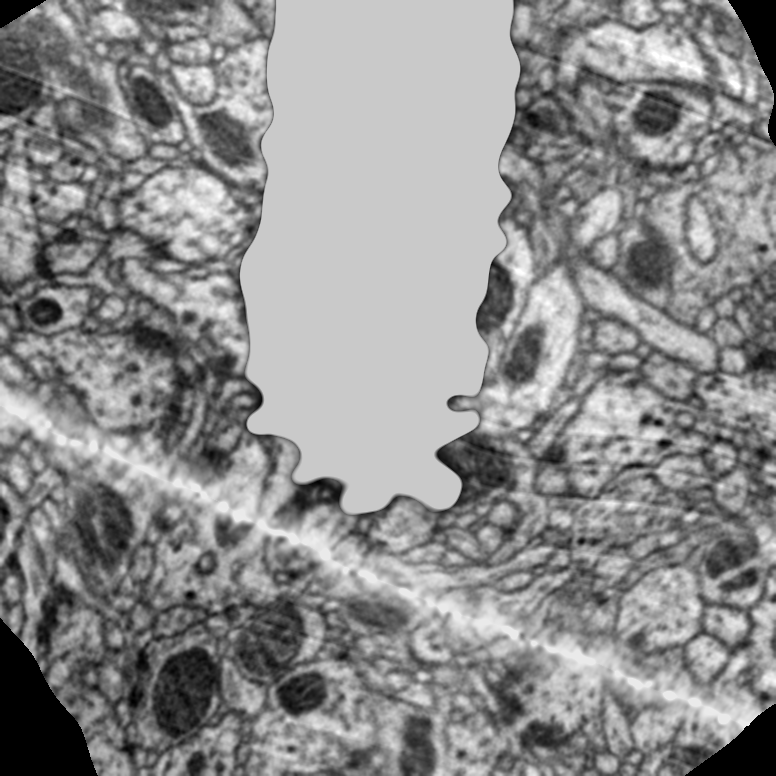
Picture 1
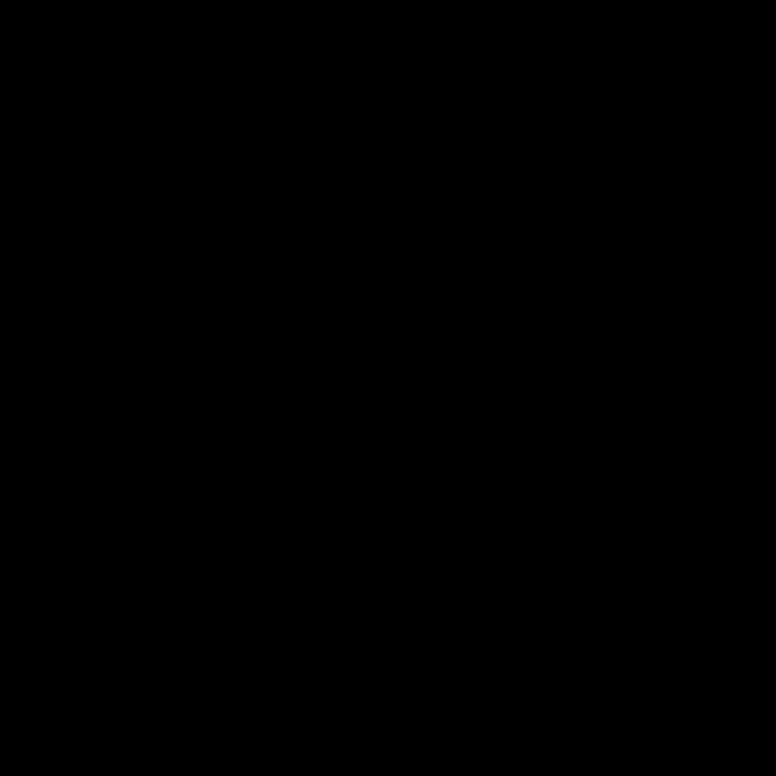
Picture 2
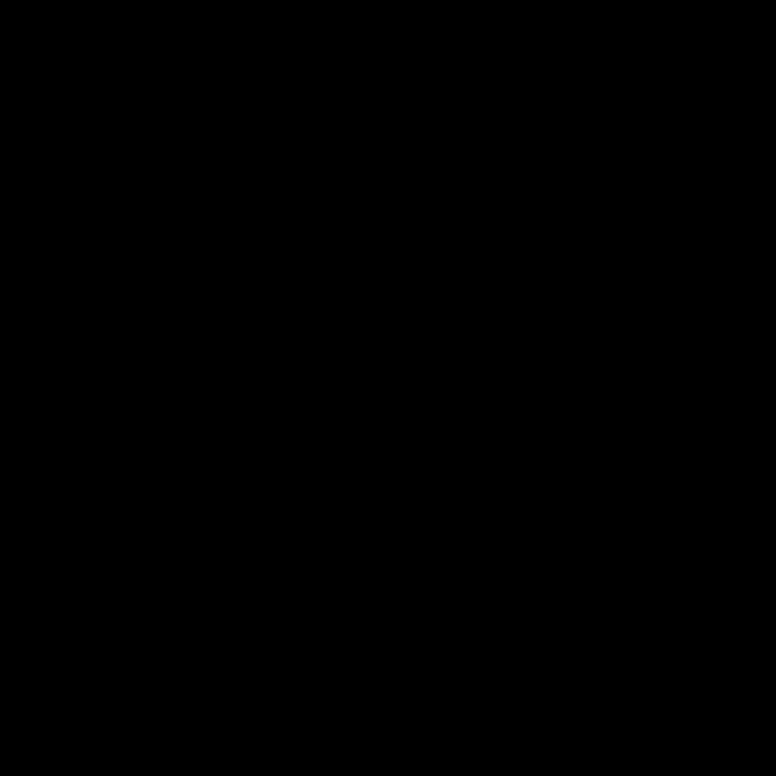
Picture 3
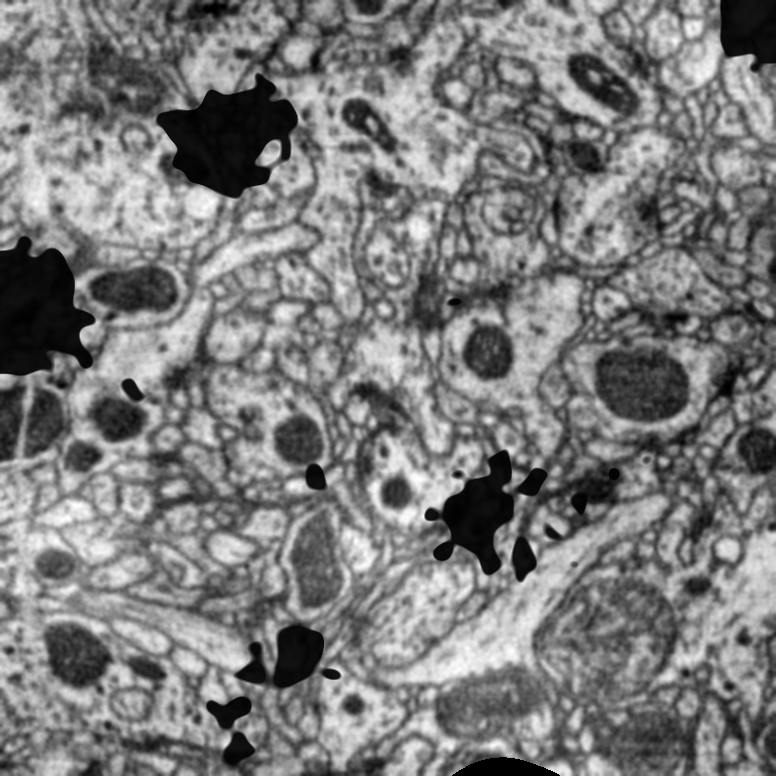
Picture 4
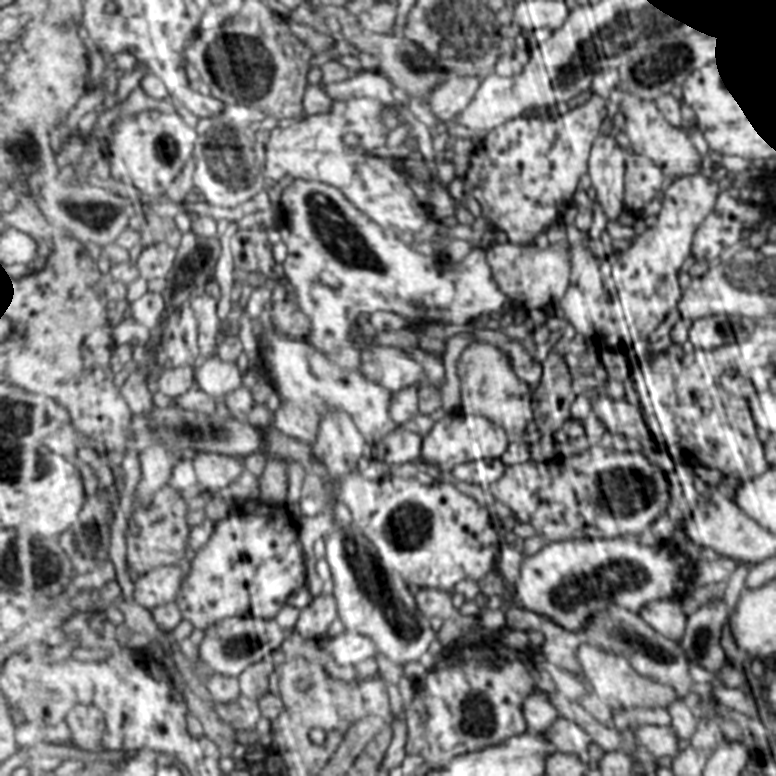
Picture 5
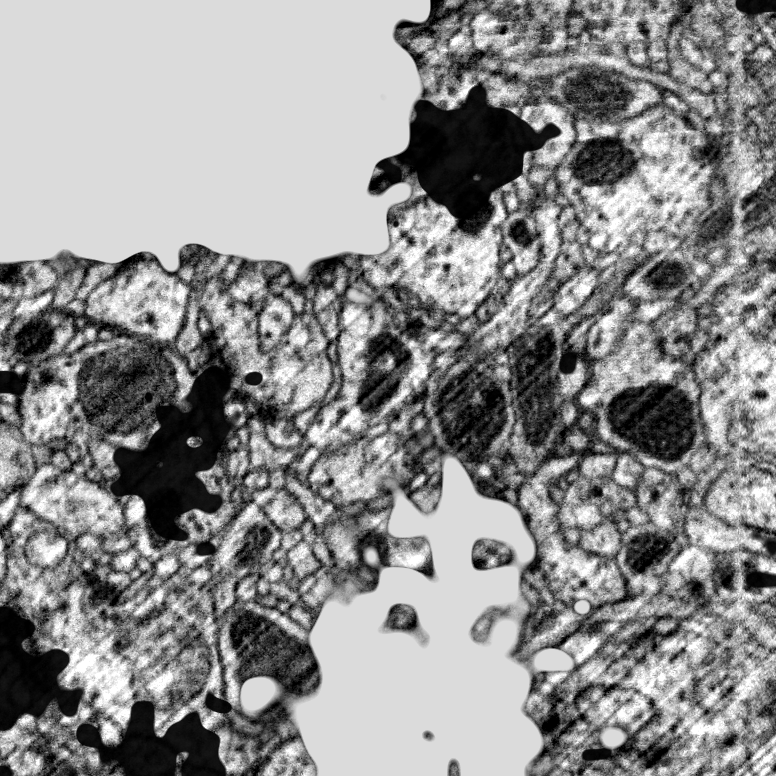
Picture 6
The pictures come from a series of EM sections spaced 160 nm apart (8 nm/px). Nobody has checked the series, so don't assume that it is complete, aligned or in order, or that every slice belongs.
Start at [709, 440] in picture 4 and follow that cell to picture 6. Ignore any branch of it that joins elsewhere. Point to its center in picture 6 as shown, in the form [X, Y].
[62, 498]

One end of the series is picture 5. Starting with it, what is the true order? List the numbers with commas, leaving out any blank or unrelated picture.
5, 1, 6, 4

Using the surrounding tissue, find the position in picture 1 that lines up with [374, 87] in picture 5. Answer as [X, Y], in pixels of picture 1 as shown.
[151, 567]

